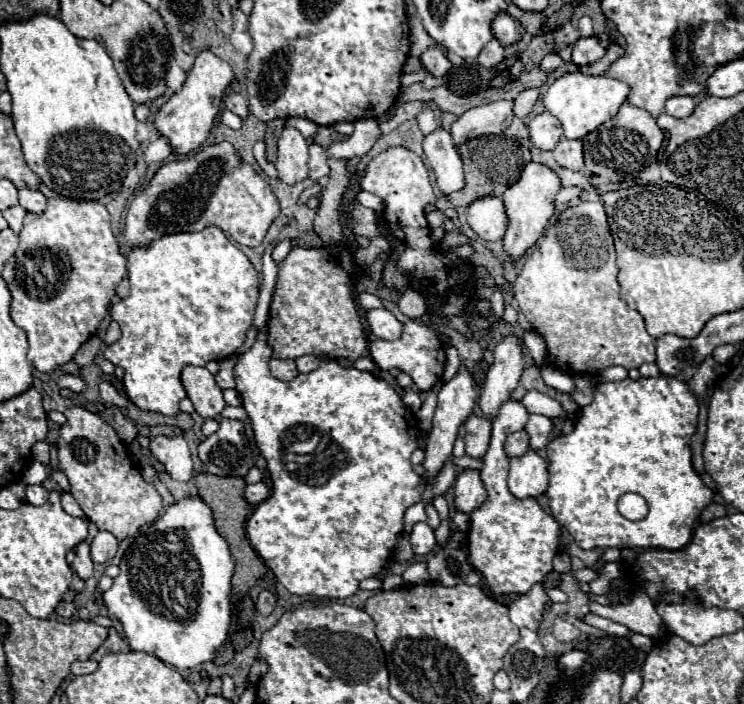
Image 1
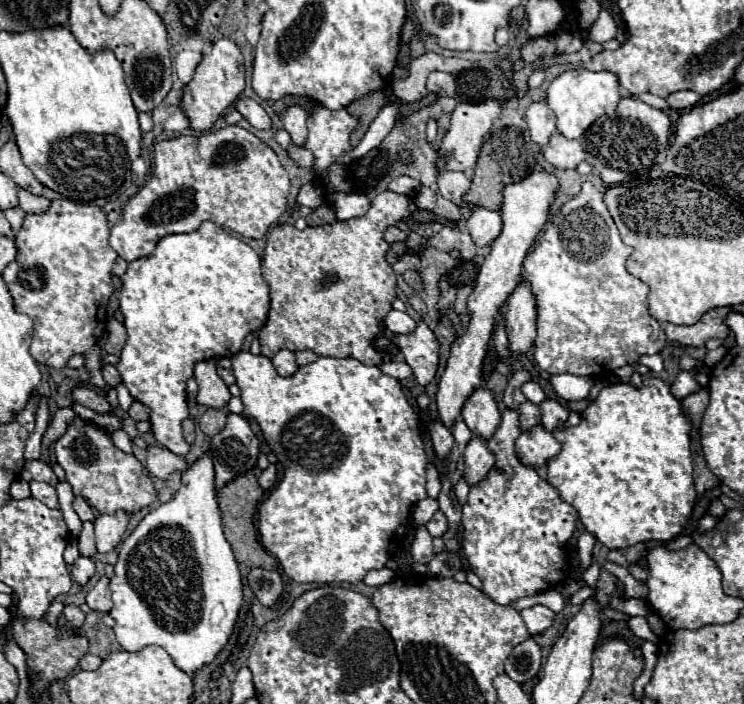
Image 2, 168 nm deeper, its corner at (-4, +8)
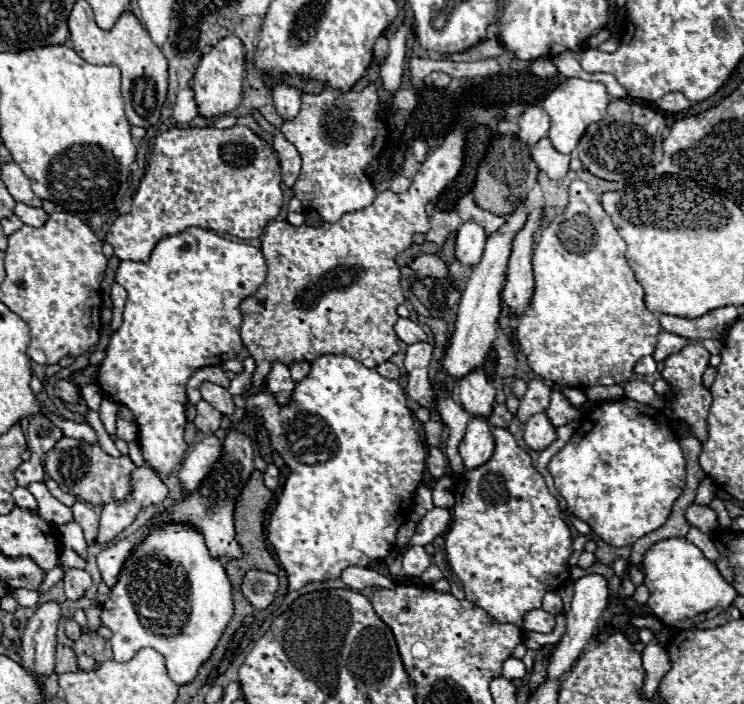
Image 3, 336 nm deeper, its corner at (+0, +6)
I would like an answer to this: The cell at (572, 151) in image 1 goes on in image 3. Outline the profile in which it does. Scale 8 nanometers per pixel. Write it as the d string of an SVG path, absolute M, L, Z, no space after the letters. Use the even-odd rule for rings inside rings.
M542 138L540 142L532 144L532 146L530 146L530 152L532 152L532 158L534 158L534 162L538 164L538 168L540 168L542 172L546 172L548 178L560 180L560 178L564 178L564 176L568 174L568 164L570 164L572 156L558 152L558 150L552 146L550 138Z

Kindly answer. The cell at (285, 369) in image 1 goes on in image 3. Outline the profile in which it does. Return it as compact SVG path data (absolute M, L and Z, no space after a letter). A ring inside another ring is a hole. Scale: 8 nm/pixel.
M274 362L270 374L266 376L266 388L276 396L280 404L290 400L290 392L294 390L294 380L290 376L290 368L282 362Z

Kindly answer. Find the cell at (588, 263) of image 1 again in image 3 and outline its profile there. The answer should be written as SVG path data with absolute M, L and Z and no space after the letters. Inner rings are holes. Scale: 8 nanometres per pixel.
M574 180L570 184L570 202L566 210L542 230L534 248L532 268L536 288L530 308L516 328L520 350L526 354L536 376L552 384L568 384L574 388L624 384L632 376L634 364L644 356L652 356L662 328L656 314L644 306L644 290L632 276L624 254L626 244L618 236L610 216L600 206L598 196L586 182Z

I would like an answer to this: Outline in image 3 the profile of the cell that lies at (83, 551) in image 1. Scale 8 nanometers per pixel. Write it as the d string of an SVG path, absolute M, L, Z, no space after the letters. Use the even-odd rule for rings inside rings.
M68 568L64 574L64 590L66 590L68 600L78 600L90 584L92 584L92 578L86 570Z

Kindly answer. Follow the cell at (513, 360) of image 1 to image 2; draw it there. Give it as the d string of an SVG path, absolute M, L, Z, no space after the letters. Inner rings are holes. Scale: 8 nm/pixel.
M520 282L506 300L506 334L514 358L528 352L536 338L536 300L528 282Z

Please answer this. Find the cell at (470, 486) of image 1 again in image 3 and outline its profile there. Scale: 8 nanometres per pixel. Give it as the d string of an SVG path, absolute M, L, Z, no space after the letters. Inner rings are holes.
M474 416L468 422L468 428L466 428L466 434L458 446L458 452L464 460L466 470L474 470L492 458L494 440L492 440L488 420Z

